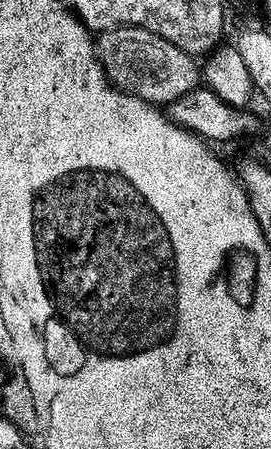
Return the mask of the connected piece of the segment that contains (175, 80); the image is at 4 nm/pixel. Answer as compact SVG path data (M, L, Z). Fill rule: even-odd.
M120 27L116 31L105 32L97 40L96 47L107 80L127 96L142 99L151 105L169 105L188 92L187 56L163 39L154 38L152 33L140 31L137 27Z

